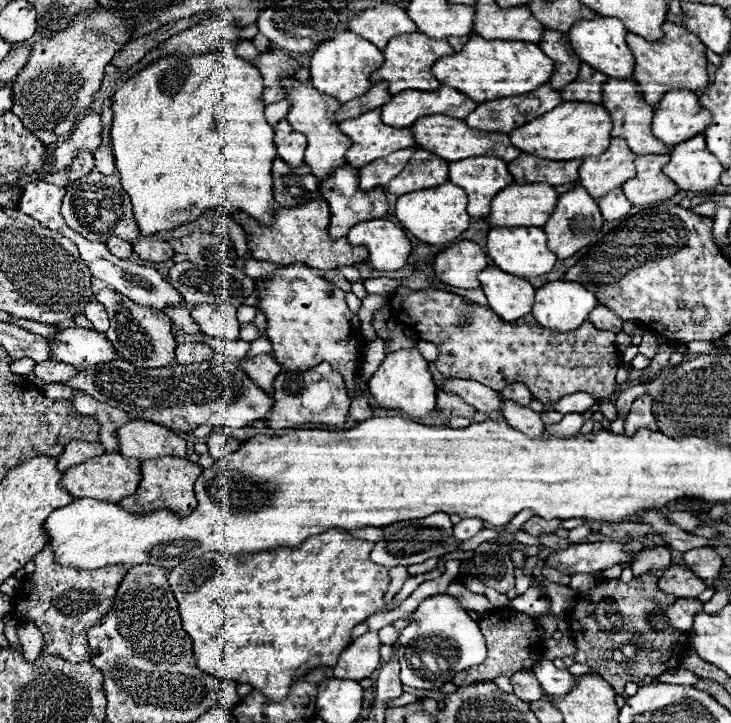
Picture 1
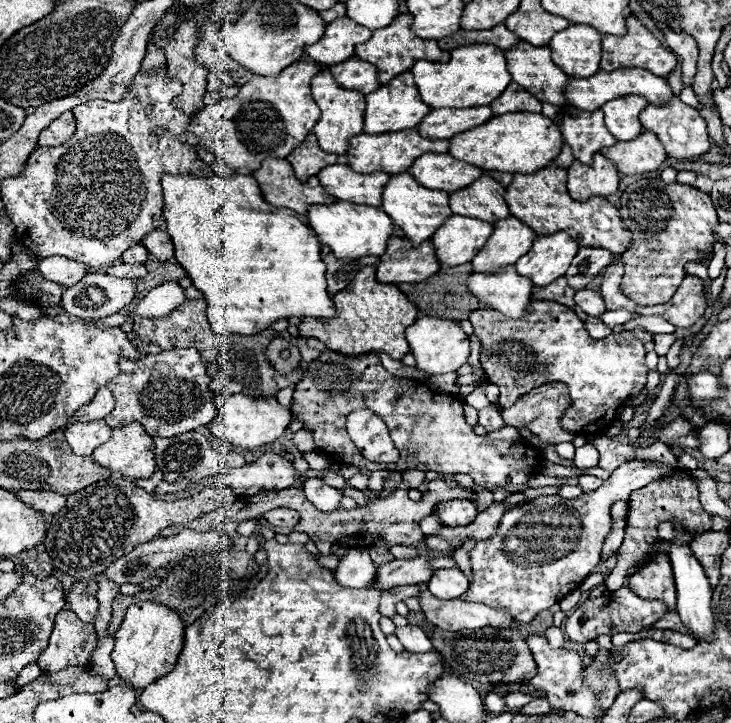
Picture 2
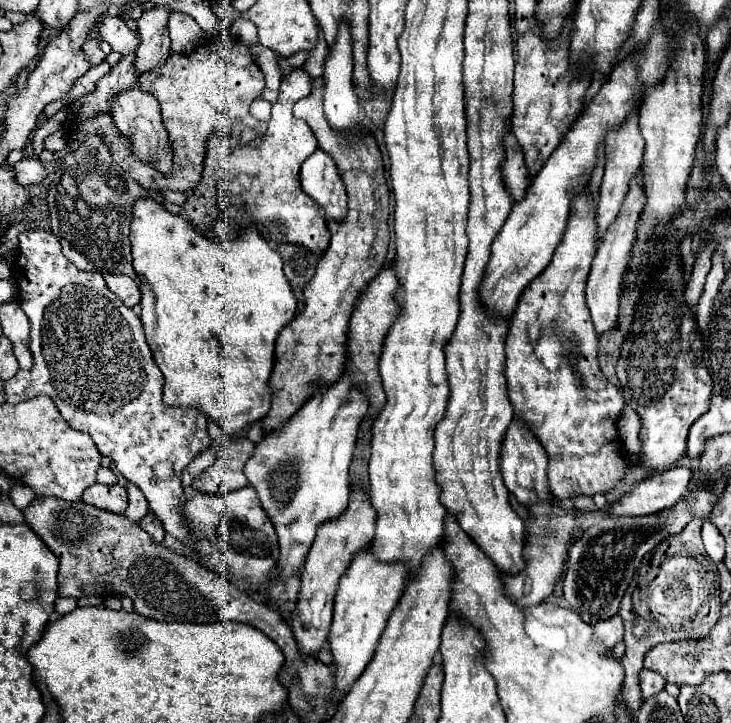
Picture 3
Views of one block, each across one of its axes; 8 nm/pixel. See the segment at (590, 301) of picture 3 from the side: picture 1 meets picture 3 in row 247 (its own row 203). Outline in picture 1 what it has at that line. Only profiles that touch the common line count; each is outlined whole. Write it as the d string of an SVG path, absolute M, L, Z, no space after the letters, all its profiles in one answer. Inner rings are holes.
M616 188L614 192L610 192L608 196L600 198L598 200L598 206L600 206L600 212L604 216L604 220L618 220L622 216L626 216L632 208L632 204L628 202L628 198L624 196L622 188Z

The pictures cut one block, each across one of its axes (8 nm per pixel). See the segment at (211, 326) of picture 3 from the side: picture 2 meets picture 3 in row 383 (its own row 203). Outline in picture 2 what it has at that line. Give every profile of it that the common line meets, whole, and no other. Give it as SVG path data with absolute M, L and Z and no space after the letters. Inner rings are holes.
M164 174L160 184L164 188L166 232L174 240L178 264L194 282L194 288L208 300L206 314L212 332L256 334L280 318L336 316L334 304L326 292L326 264L320 258L320 242L316 234L302 214L270 206L252 176L232 174L230 178L198 178L190 174Z

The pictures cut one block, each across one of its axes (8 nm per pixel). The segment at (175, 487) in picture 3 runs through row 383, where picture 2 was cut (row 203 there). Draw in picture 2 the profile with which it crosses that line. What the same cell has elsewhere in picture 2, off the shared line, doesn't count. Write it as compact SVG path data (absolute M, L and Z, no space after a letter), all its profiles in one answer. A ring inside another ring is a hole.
M154 68L148 72L138 72L134 76L134 80L128 86L128 92L122 96L120 102L104 102L104 100L92 100L86 104L80 104L76 108L72 108L72 114L76 116L76 132L70 140L66 140L62 146L56 148L38 148L30 154L24 176L18 178L4 178L2 180L2 200L6 206L6 212L10 216L10 220L16 226L16 236L18 240L30 248L38 258L48 258L48 256L64 256L82 264L90 264L90 268L100 268L102 264L110 264L116 262L132 244L138 244L146 232L158 230L164 226L164 218L162 218L162 188L160 188L160 176L162 174L192 174L192 176L212 176L214 170L210 164L202 162L196 154L196 150L188 148L188 144L184 144L182 136L186 132L186 128L192 124L192 116L180 112L180 108L176 108L172 104L172 100L182 92L182 82L176 78L168 78L168 70L166 68ZM164 126L166 132L162 136L154 136L154 128Z

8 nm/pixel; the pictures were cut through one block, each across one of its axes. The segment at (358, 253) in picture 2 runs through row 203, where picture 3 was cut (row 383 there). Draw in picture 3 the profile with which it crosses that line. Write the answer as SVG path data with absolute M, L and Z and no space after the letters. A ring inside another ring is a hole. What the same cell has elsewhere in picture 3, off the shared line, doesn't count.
M340 376L340 380L334 382L328 390L314 394L298 410L298 414L294 414L280 430L268 434L256 446L254 456L244 466L244 474L248 482L256 488L260 504L278 534L278 544L280 544L278 568L282 582L300 574L318 528L324 522L336 520L348 506L348 498L350 498L348 466L354 454L358 426L362 418L364 418L364 402L360 402L360 394L352 394L352 390L348 390L348 376Z

